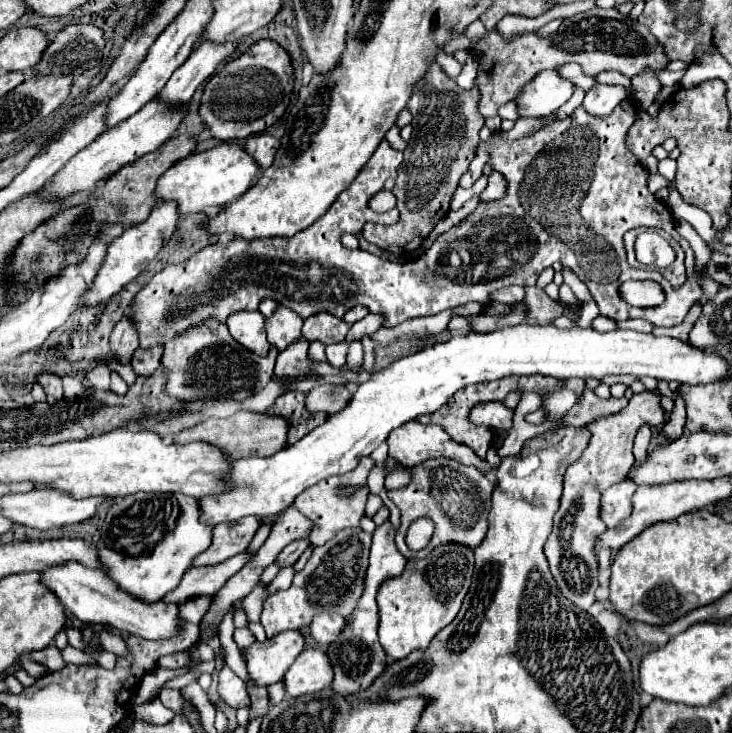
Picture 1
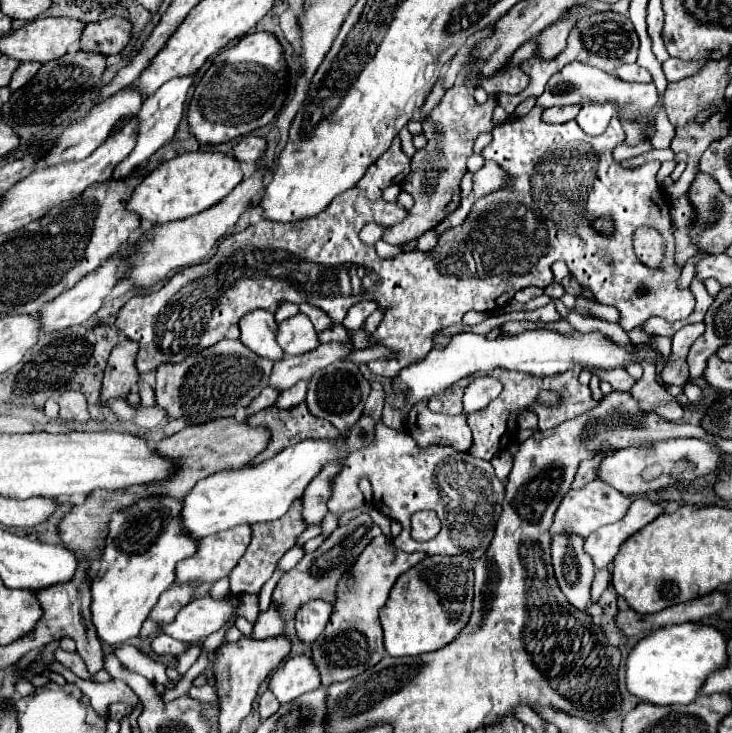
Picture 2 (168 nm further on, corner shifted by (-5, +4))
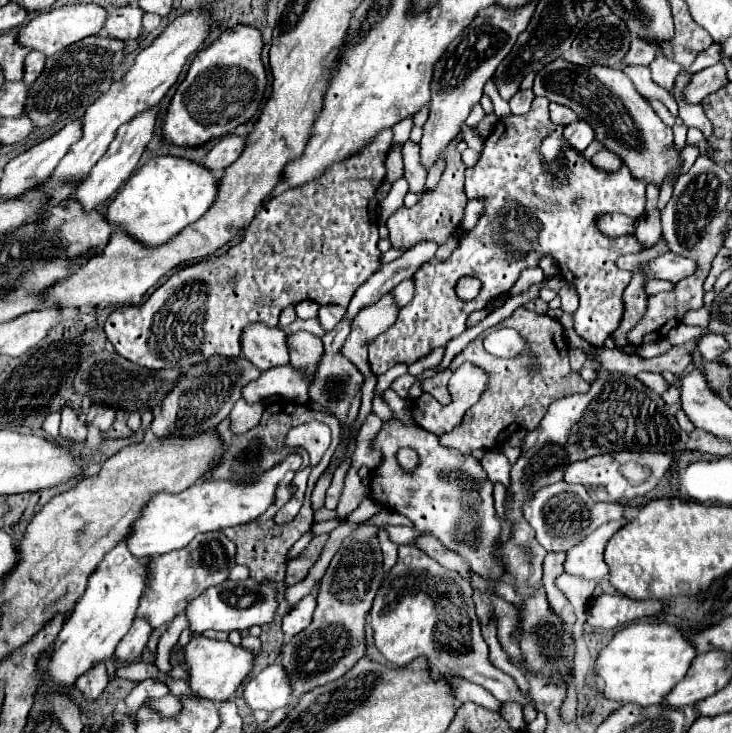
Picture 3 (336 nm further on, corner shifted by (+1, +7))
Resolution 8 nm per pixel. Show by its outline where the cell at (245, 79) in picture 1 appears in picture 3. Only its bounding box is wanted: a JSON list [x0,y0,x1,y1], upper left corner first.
[163,26,267,146]

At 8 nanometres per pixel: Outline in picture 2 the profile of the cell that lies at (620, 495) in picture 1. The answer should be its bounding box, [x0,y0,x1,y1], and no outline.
[549,481,631,539]

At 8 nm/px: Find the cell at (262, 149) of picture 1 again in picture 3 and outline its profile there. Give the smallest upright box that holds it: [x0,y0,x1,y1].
[203,134,247,172]

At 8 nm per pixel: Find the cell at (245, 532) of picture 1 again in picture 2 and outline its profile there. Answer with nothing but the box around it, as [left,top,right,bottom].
[175,527,251,583]

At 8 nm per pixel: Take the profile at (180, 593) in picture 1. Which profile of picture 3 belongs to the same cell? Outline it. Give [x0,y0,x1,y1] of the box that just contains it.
[115,618,151,664]

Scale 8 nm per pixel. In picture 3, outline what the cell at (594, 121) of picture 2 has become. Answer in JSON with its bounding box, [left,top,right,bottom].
[563,120,595,152]

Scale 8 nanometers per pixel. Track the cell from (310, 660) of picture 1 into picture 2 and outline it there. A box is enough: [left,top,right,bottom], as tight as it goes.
[267,655,321,705]

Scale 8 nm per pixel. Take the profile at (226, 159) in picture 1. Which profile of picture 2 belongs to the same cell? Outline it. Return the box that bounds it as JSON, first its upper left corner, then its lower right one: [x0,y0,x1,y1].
[127,153,243,223]

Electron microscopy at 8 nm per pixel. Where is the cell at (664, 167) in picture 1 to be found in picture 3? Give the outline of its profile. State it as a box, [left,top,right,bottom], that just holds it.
[673,124,688,151]

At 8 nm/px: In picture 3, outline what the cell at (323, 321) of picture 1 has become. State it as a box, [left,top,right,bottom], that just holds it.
[295,300,319,320]

